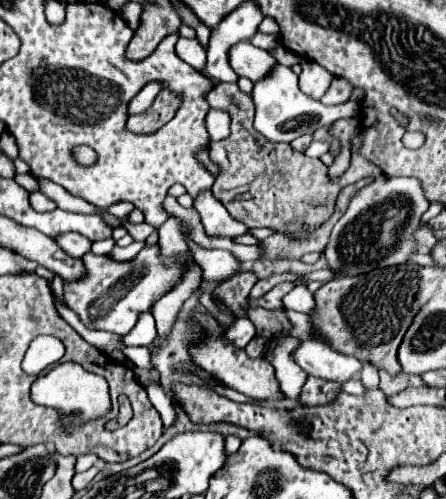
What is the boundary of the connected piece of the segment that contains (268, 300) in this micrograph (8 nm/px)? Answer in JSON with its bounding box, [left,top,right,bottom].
[249,283,293,309]

